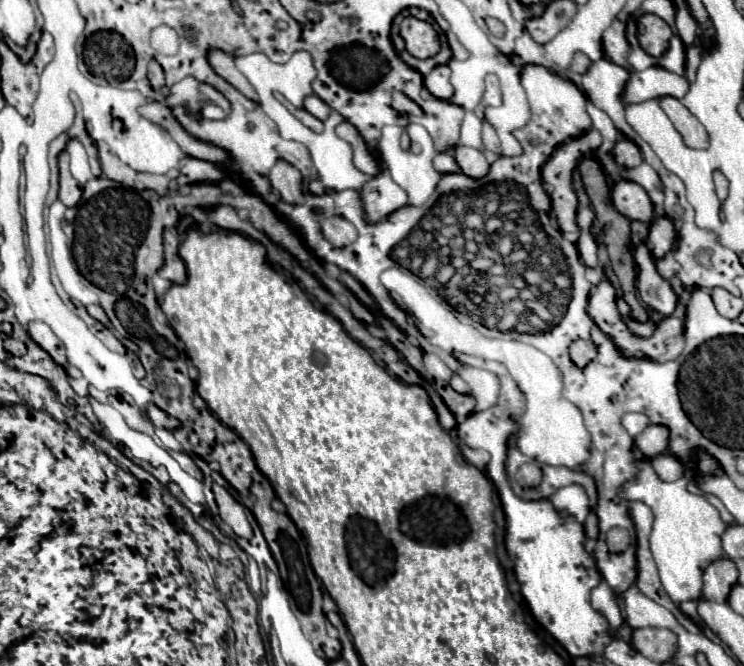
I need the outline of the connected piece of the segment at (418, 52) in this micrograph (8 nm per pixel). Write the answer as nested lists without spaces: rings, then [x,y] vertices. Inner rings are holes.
[[[405,17],[401,23],[401,37],[407,43],[407,51],[419,59],[433,57],[439,51],[439,37],[431,23],[417,17]]]

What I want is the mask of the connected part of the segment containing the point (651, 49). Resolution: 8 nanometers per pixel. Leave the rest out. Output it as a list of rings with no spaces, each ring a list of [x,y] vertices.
[[[645,13],[637,19],[637,39],[647,53],[655,57],[663,55],[669,47],[671,37],[673,37],[673,31],[661,17]]]

